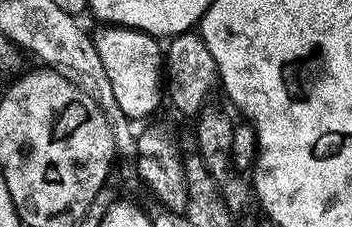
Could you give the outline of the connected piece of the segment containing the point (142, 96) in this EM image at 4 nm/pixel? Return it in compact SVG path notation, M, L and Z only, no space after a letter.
M110 26L96 28L91 34L93 46L99 52L119 108L133 122L147 117L158 108L161 98L163 100L160 92L165 61L162 43L141 30Z

